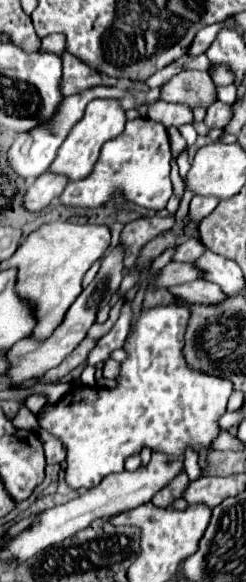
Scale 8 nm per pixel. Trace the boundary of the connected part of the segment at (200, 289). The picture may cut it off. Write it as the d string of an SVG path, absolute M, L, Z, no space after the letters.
M196 280L190 284L182 284L178 288L170 288L170 292L174 296L182 296L184 300L196 302L196 304L220 304L228 298L222 292L222 288L218 288L218 284L212 284L208 280Z

